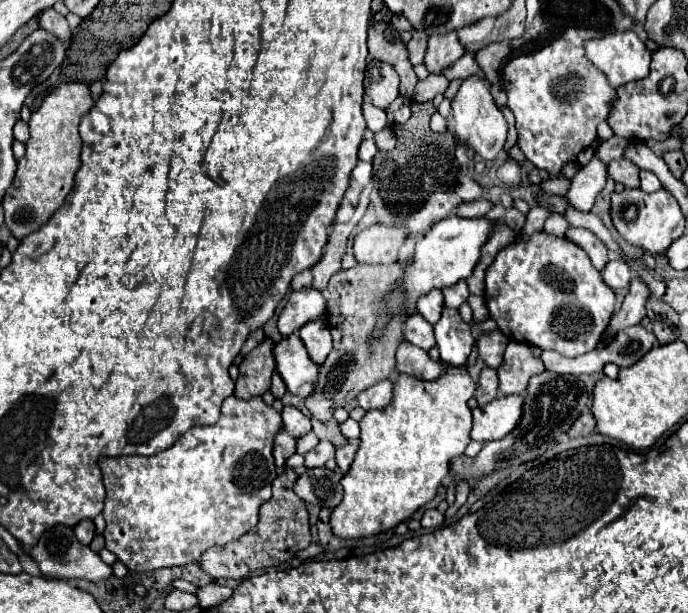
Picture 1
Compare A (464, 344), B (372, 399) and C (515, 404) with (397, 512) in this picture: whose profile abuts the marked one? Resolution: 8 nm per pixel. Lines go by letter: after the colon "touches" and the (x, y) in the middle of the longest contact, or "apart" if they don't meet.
A: touches (453, 365)
B: touches (385, 405)
C: touches (472, 418)

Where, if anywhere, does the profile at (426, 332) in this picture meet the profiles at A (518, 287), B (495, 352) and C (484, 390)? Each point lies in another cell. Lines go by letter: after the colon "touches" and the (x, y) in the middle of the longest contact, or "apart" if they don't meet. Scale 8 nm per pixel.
A: apart
B: apart
C: apart

